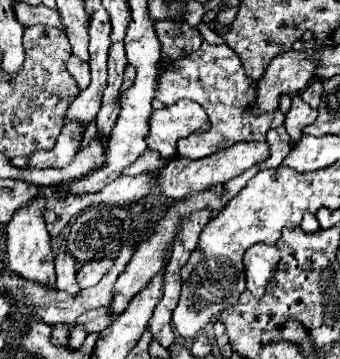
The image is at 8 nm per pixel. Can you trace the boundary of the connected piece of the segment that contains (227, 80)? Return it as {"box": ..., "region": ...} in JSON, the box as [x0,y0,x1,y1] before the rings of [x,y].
{"box":[156,42,284,160],"region":[[[202,42],[200,50],[174,60],[174,70],[162,70],[160,90],[156,92],[156,98],[166,106],[178,102],[180,98],[188,98],[198,102],[206,110],[212,128],[204,134],[192,134],[178,142],[178,154],[192,160],[230,148],[238,142],[266,140],[266,132],[270,128],[278,128],[284,122],[284,114],[280,110],[276,110],[276,114],[252,116],[250,106],[252,98],[256,98],[256,82],[252,82],[244,74],[240,58],[236,58],[236,54],[232,54],[232,50],[228,50],[228,46],[224,44]]]}

